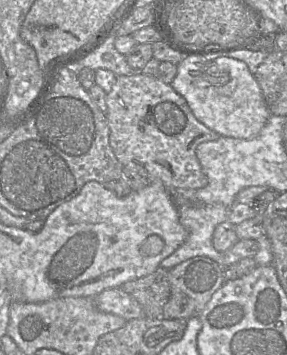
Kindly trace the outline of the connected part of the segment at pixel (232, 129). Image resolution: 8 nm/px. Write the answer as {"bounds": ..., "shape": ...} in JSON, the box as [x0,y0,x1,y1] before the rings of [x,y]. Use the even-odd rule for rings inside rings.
{"bounds":[171,55,271,139],"shape":[[[197,55],[184,57],[171,86],[186,100],[199,122],[224,137],[252,139],[271,115],[254,74],[246,63],[231,57],[210,60]]]}

